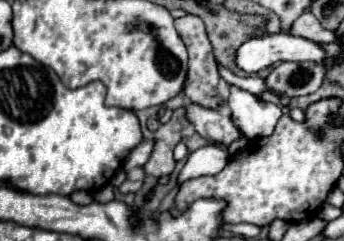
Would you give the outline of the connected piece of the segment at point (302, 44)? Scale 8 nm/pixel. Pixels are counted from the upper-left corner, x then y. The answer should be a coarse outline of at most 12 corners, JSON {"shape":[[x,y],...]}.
{"shape":[[288,34],[254,36],[236,52],[252,74],[274,62],[328,60],[326,50]]}

